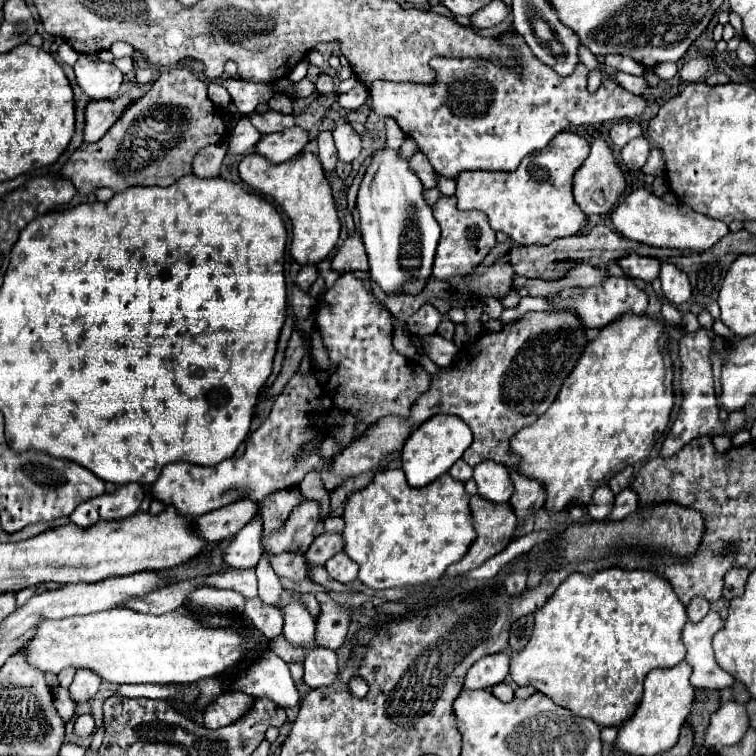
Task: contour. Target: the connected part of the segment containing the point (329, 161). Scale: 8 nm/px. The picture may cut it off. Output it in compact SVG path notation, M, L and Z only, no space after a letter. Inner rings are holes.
M321 132L317 136L317 140L319 140L319 160L321 160L323 168L327 172L331 172L337 164L337 150L335 150L335 142L333 142L333 134Z

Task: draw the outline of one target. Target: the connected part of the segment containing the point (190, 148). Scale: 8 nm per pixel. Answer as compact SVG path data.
M171 68L151 84L143 98L133 100L125 108L121 118L107 130L107 134L99 142L83 144L81 148L77 148L69 162L63 166L61 176L71 178L77 192L81 194L93 194L97 188L111 188L113 192L121 192L129 186L169 186L179 178L193 174L191 162L195 154L209 144L225 140L227 130L227 118L225 114L221 116L221 112L207 98L205 84L185 68Z

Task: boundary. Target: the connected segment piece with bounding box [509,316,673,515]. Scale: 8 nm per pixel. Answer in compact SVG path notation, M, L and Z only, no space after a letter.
M621 316L621 320L617 320L617 324L605 326L601 330L601 334L595 340L589 342L589 348L585 348L585 356L581 356L581 364L577 364L577 368L573 368L573 376L569 376L569 380L565 380L565 388L561 388L561 392L557 394L557 400L549 406L549 412L545 412L545 416L539 416L537 422L533 422L529 428L523 428L521 432L517 432L509 440L509 452L519 458L517 472L531 478L531 480L535 480L535 482L539 482L545 488L543 510L550 515L565 512L567 506L571 502L577 502L577 500L579 500L579 504L587 506L591 502L591 496L593 496L597 486L607 484L615 476L617 470L623 470L625 466L639 464L649 456L657 436L661 436L663 430L667 428L669 414L671 414L671 408L673 408L673 364L671 364L671 358L667 356L667 352L665 352L665 358L663 358L663 348L667 348L667 334L665 334L665 328L659 320L649 318L649 316Z

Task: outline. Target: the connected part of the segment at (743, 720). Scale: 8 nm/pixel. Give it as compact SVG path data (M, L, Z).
M725 702L709 720L705 734L705 748L719 752L723 746L737 744L745 730L749 728L749 718L743 704Z

